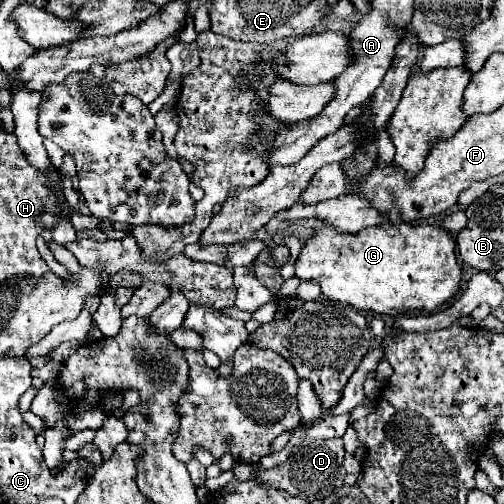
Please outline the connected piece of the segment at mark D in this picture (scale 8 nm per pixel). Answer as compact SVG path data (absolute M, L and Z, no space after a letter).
M305 438L297 446L293 446L293 452L281 466L275 466L271 470L255 468L255 472L253 472L253 464L235 464L233 472L235 472L235 478L239 478L239 480L257 480L261 486L285 490L291 496L299 496L299 498L305 498L307 502L313 502L317 498L319 500L327 498L335 488L339 488L343 484L343 478L345 478L343 454L345 454L345 450L343 450L341 438L329 438L329 440Z

